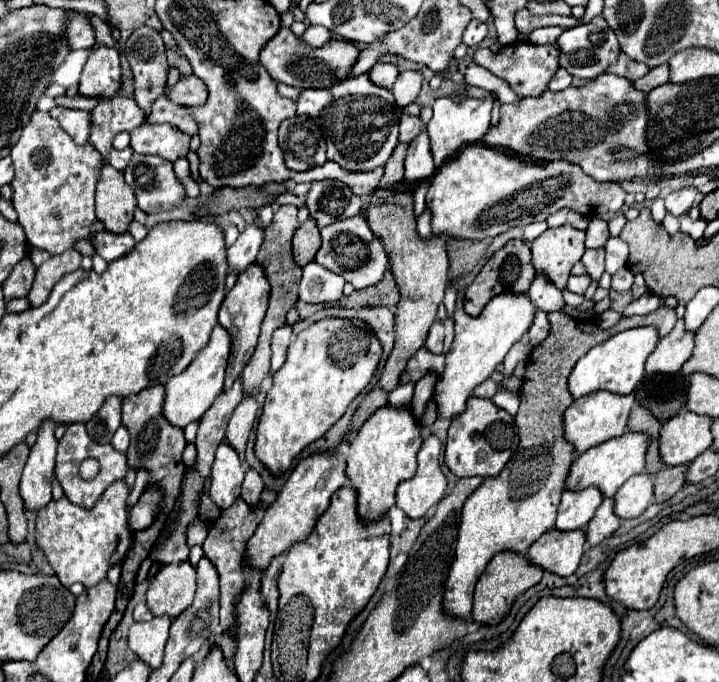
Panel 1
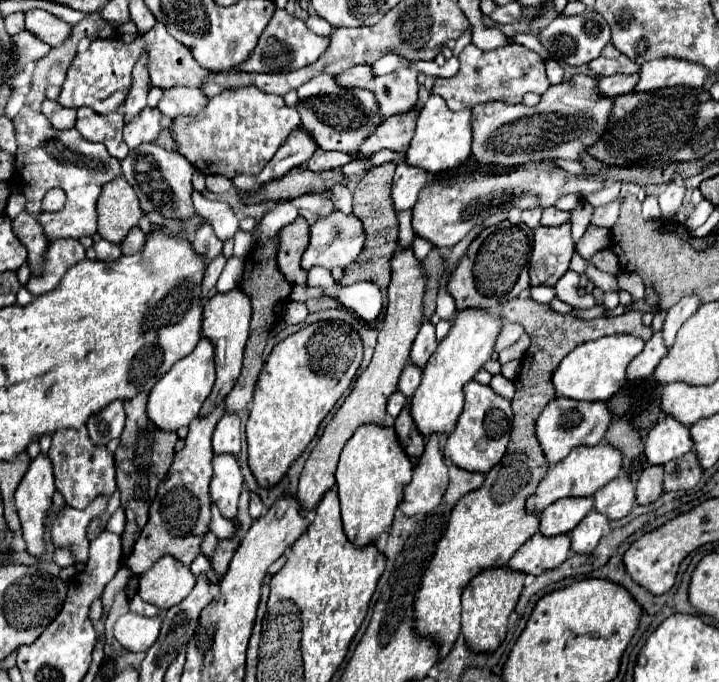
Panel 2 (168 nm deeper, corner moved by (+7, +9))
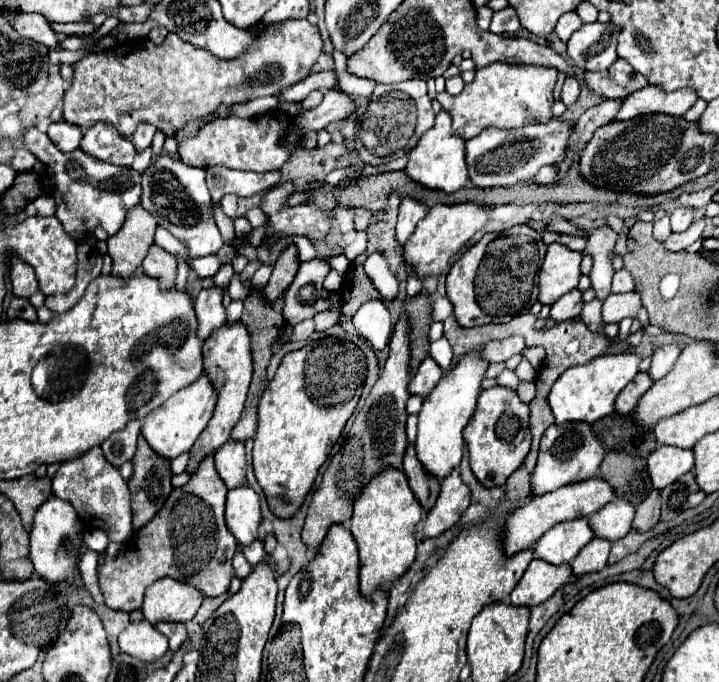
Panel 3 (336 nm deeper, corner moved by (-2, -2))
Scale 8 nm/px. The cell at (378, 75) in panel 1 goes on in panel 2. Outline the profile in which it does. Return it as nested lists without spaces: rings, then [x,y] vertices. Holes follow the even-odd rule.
[[[359,64],[359,66],[353,66],[345,72],[341,72],[337,76],[337,84],[345,86],[345,88],[367,88],[371,82],[373,82],[375,74],[373,74],[373,68],[371,64]]]

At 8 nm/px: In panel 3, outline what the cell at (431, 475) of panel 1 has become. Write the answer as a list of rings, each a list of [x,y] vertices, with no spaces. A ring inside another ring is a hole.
[[[452,471],[446,479],[440,481],[442,491],[436,501],[436,505],[426,513],[424,519],[424,535],[426,537],[438,537],[446,529],[452,529],[458,525],[464,511],[470,507],[470,487],[460,479],[458,471]]]

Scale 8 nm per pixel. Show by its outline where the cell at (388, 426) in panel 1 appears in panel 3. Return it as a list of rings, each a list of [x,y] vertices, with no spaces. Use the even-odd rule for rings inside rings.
[[[386,469],[380,475],[376,475],[362,491],[362,495],[356,499],[354,503],[354,517],[350,521],[350,529],[352,535],[358,543],[358,551],[360,551],[360,589],[362,595],[370,597],[376,589],[382,591],[390,591],[392,583],[398,581],[414,563],[416,559],[416,523],[422,519],[422,507],[416,501],[414,493],[410,491],[408,483],[406,483],[406,475],[402,475],[402,471],[398,469]]]

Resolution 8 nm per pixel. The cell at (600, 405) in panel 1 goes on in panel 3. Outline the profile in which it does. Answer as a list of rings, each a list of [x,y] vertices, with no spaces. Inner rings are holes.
[[[564,423],[564,425],[550,425],[540,441],[540,453],[538,463],[532,471],[532,495],[544,495],[550,493],[562,485],[580,483],[590,477],[598,475],[598,467],[604,459],[604,447],[596,439],[594,431],[588,423]]]

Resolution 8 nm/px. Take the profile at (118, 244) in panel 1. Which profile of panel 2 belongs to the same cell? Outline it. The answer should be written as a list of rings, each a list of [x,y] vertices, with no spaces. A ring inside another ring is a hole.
[[[131,228],[129,236],[125,236],[125,240],[119,244],[119,248],[123,254],[137,254],[137,252],[141,252],[143,244],[145,244],[145,234],[139,228]]]

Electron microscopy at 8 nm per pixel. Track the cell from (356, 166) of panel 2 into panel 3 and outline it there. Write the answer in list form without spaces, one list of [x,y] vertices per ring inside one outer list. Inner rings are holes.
[[[440,111],[436,115],[436,125],[422,135],[418,145],[412,149],[408,163],[404,167],[406,175],[428,189],[440,189],[446,193],[454,193],[468,185],[468,169],[466,169],[466,157],[464,157],[464,139],[460,139],[452,127],[450,127],[450,115],[446,111]]]

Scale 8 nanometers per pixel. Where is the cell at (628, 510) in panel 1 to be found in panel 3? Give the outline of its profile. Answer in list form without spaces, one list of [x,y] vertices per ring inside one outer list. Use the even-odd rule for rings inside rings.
[[[612,499],[594,515],[588,515],[588,523],[596,537],[618,541],[632,529],[634,507],[626,499]]]

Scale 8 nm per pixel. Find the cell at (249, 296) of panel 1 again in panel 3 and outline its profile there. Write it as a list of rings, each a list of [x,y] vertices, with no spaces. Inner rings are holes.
[[[240,321],[234,325],[224,325],[218,331],[214,331],[210,335],[210,339],[204,341],[202,353],[204,353],[204,373],[208,375],[214,391],[218,393],[218,401],[216,401],[216,409],[214,409],[214,415],[212,415],[206,431],[202,431],[202,435],[190,449],[190,459],[188,459],[188,467],[186,467],[188,475],[192,475],[198,469],[198,465],[202,463],[202,459],[206,455],[216,453],[230,439],[230,431],[236,425],[236,421],[240,419],[240,413],[244,409],[248,385],[252,379],[250,333],[246,331],[246,327]]]

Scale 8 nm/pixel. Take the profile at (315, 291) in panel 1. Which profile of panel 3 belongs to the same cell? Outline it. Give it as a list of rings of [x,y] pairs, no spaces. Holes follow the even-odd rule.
[[[378,299],[364,303],[358,313],[352,317],[358,333],[368,339],[372,343],[372,347],[376,351],[382,351],[388,341],[390,341],[390,333],[392,333],[392,321],[390,321],[390,313],[386,309],[386,305]]]

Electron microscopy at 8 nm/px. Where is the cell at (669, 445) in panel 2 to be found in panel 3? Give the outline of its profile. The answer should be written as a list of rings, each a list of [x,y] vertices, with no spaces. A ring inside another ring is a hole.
[[[660,445],[648,457],[648,473],[654,489],[664,489],[684,473],[692,471],[692,467],[694,467],[694,453],[690,449]]]

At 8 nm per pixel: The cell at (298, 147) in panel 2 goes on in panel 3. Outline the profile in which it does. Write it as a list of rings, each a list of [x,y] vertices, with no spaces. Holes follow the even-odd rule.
[[[208,167],[206,183],[214,205],[220,205],[220,199],[228,193],[236,193],[240,197],[252,197],[256,193],[272,189],[274,185],[280,183],[280,171],[250,173],[250,171],[234,171],[228,167]]]

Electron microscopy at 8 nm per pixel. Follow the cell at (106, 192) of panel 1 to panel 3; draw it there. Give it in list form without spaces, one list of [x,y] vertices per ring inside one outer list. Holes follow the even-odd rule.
[[[138,205],[128,211],[126,223],[118,231],[118,235],[108,239],[112,275],[124,279],[134,275],[134,271],[142,265],[142,259],[154,243],[156,227],[156,219],[144,207]]]

